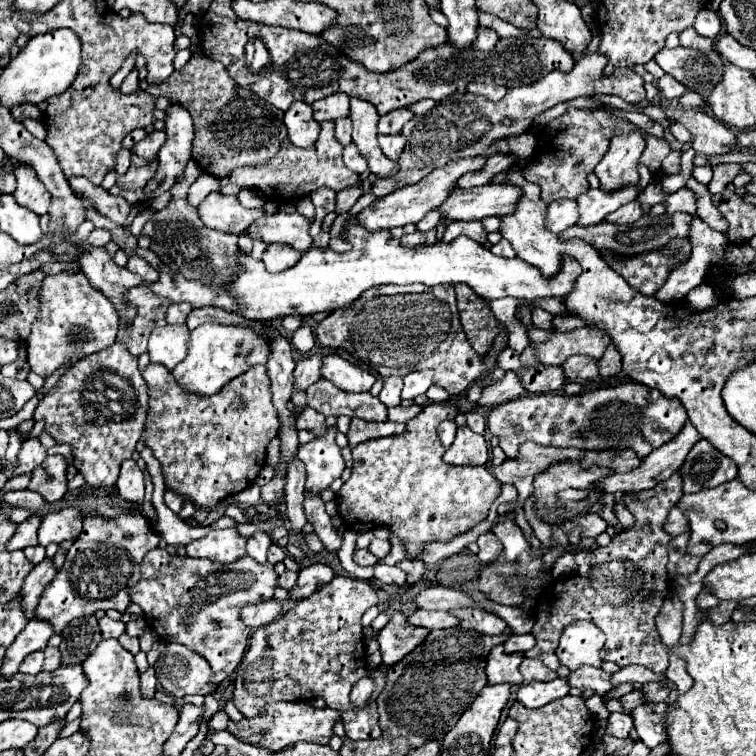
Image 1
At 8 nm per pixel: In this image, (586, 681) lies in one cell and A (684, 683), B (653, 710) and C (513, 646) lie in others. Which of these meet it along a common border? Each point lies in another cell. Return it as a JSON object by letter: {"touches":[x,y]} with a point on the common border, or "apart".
{"A":"apart","B":"apart","C":"apart"}

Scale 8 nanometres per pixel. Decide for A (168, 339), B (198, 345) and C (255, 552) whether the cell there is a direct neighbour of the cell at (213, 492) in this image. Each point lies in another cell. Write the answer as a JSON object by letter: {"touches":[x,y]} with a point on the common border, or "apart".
{"A":{"touches":[161,364]},"B":{"touches":[216,391]},"C":"apart"}

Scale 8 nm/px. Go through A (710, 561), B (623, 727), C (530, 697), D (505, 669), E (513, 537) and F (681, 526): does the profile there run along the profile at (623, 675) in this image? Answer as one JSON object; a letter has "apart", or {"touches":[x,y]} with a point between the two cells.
{"A":"apart","B":"apart","C":"apart","D":"apart","E":"apart","F":"apart"}

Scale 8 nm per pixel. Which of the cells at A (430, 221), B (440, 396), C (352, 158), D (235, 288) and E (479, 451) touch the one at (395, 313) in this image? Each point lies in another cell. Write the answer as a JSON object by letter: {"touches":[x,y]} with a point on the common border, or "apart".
{"A":"apart","B":{"touches":[443,388]},"C":"apart","D":{"touches":[392,284]},"E":"apart"}

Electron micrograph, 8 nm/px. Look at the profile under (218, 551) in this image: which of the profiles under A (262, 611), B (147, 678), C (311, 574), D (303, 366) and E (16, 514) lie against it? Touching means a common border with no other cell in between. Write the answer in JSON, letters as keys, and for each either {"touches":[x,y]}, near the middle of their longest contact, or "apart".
{"A":"apart","B":"apart","C":"apart","D":"apart","E":"apart"}

